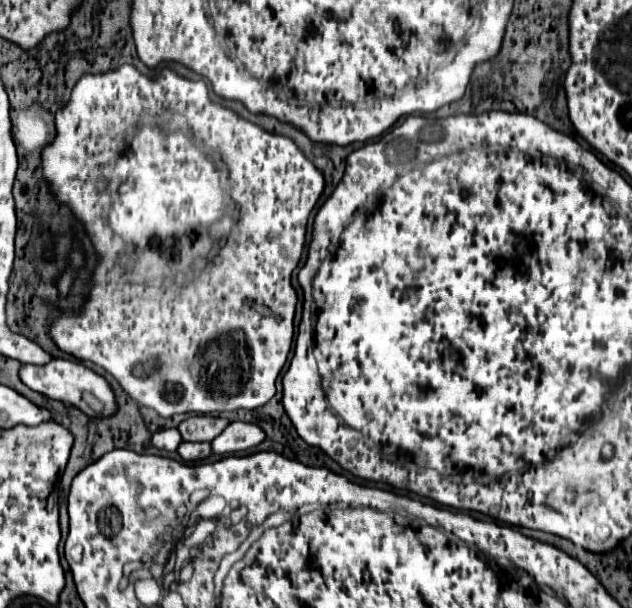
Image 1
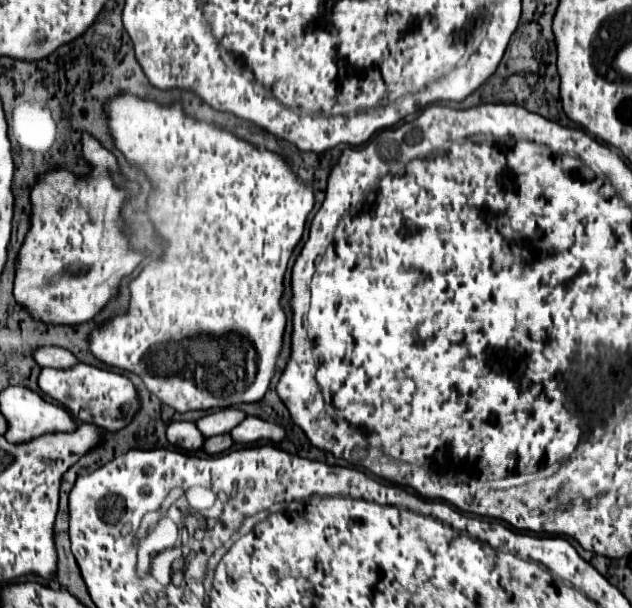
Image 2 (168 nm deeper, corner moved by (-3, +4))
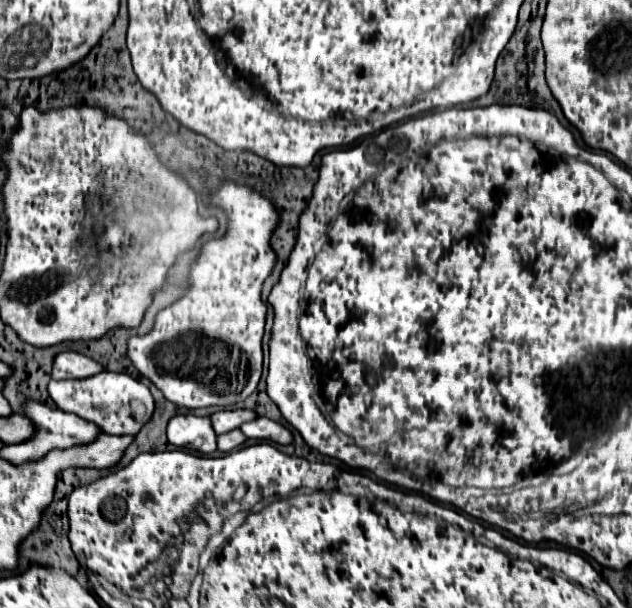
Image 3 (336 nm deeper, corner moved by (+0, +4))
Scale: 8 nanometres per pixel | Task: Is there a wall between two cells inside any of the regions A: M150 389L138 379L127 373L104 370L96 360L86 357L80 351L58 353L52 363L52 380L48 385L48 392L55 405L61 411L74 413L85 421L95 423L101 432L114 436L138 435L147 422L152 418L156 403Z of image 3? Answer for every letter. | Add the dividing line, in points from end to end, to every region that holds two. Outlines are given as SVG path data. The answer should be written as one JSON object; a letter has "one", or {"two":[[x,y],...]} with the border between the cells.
{"A":{"two":[[103,369],[101,372],[86,378],[52,380]]}}

